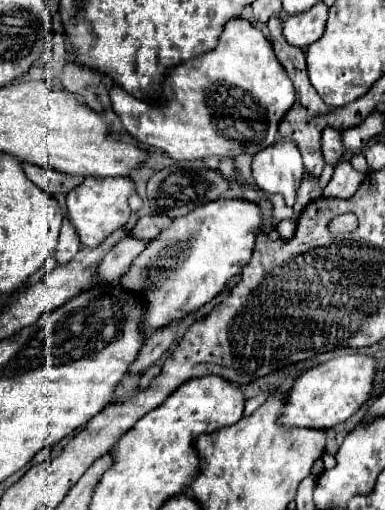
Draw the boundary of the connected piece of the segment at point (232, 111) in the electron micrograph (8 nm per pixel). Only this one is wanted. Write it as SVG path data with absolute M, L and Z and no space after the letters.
M232 18L226 22L218 46L200 58L190 58L172 68L163 81L167 81L167 95L162 100L138 100L118 84L110 84L110 100L114 112L120 116L126 132L144 146L158 148L174 160L198 160L204 156L230 156L256 154L274 144L278 138L280 118L294 102L294 86L282 70L268 38L246 18Z

